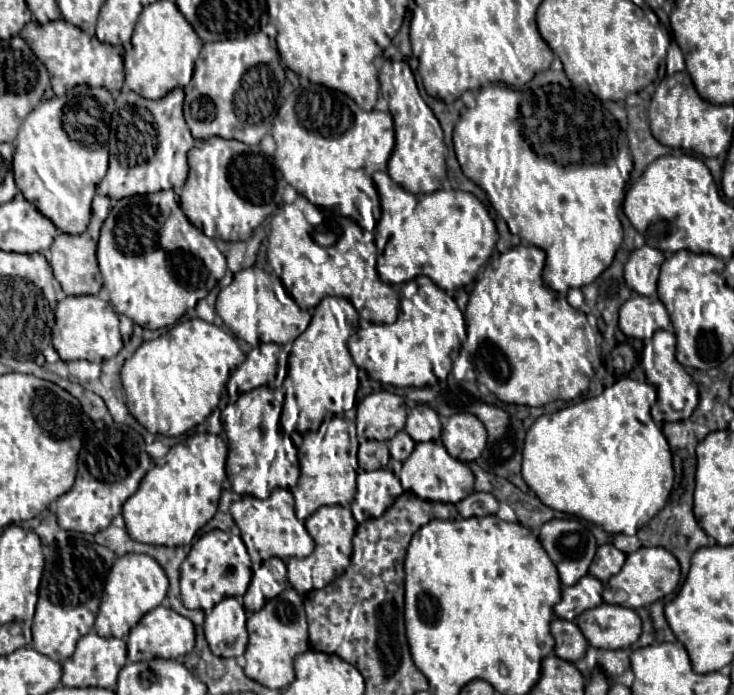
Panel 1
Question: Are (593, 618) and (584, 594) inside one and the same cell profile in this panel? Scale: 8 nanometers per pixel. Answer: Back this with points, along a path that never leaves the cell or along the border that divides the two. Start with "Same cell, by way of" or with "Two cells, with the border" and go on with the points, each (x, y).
Two cells, with the border (575, 621), (579, 616), (581, 616), (582, 613), (585, 613), (588, 609), (598, 608), (600, 605), (602, 605), (603, 602)

